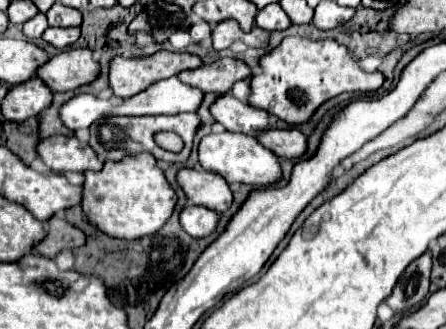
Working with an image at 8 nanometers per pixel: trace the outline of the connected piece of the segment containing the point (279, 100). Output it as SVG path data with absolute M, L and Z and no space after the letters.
M297 35L285 37L279 47L259 59L259 67L261 73L251 77L251 93L247 101L289 125L307 121L321 103L339 93L367 93L383 85L383 75L379 71L365 73L359 69L357 61L349 55L349 49L333 39L311 41Z

